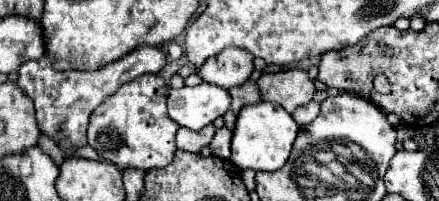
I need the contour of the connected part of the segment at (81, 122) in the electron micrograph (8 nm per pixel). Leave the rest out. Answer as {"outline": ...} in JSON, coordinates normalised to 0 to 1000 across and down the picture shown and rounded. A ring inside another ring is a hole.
{"outline":[[[323,224],[282,274],[273,303],[237,323],[219,353],[128,353],[114,284],[100,274],[77,303],[50,313],[41,343],[41,423],[77,502],[82,592],[96,662],[123,682],[150,771],[169,771],[173,731],[196,721],[196,642],[210,552],[292,393],[310,393],[333,363],[360,363],[378,313],[369,234]]]}

